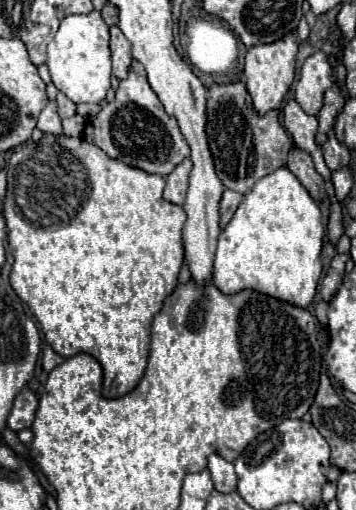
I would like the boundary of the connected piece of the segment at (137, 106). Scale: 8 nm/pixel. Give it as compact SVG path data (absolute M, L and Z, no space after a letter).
M132 60L128 78L122 80L116 90L116 100L106 104L94 118L86 122L82 136L90 144L102 148L110 158L126 160L126 164L134 164L160 176L172 172L190 154L186 138L182 136L176 120L166 114L162 102L150 88L146 70L138 60Z

